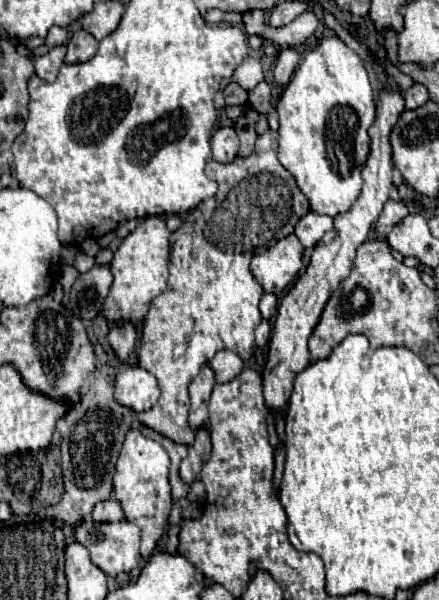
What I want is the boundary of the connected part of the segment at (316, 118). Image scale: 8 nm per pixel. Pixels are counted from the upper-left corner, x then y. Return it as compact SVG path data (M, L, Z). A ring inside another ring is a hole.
M323 38L297 66L291 82L285 86L277 104L279 114L279 162L293 174L299 190L307 196L311 210L317 214L337 216L347 212L357 200L363 180L361 168L369 154L369 126L375 120L375 94L363 66L363 58L341 38Z

